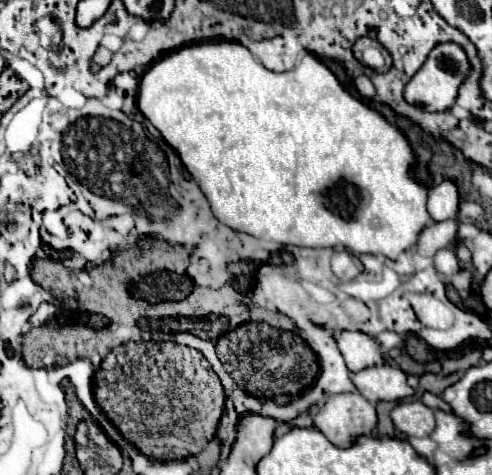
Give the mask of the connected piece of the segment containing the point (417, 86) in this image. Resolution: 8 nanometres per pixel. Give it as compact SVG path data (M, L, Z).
M443 43L437 45L425 65L411 77L411 81L405 85L403 97L407 103L423 109L423 111L445 111L451 107L451 101L455 101L455 89L463 83L463 77L469 73L469 61L463 49L455 43Z

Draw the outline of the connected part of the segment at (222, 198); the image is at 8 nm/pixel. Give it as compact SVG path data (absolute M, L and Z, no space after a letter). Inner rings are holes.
M205 41L199 45L187 45L181 47L177 51L165 53L165 57L161 57L159 61L155 61L147 73L141 79L139 85L139 109L141 113L151 121L151 125L155 129L161 131L161 135L165 137L165 141L179 153L183 165L187 167L187 171L191 173L191 177L197 181L197 185L203 189L205 197L211 203L211 209L215 213L215 217L219 217L219 221L223 221L227 227L235 229L235 231L243 231L249 233L253 237L259 239L271 239L277 243L287 243L287 245L299 245L299 247L339 247L343 245L345 249L349 249L351 253L359 255L359 253L373 253L373 255L385 255L389 259L397 259L403 251L411 249L417 243L419 233L429 225L429 213L427 213L427 187L421 185L417 179L413 179L411 169L415 167L415 157L411 151L409 141L405 139L405 135L393 127L391 123L387 123L377 111L369 109L367 105L363 105L359 99L351 97L341 83L337 81L337 77L313 55L307 55L295 69L285 71L285 73L275 73L265 69L253 55L249 49L245 49L241 43L235 41ZM340 182L346 182L358 188L359 206L355 208L355 212L350 219L342 217L325 205L326 195L328 191L333 189Z

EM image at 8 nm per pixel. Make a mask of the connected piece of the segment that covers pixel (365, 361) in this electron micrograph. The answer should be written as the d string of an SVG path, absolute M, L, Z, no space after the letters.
M341 333L339 337L339 349L345 357L345 363L351 371L361 371L365 367L373 367L383 363L383 355L379 351L379 345L365 333Z

